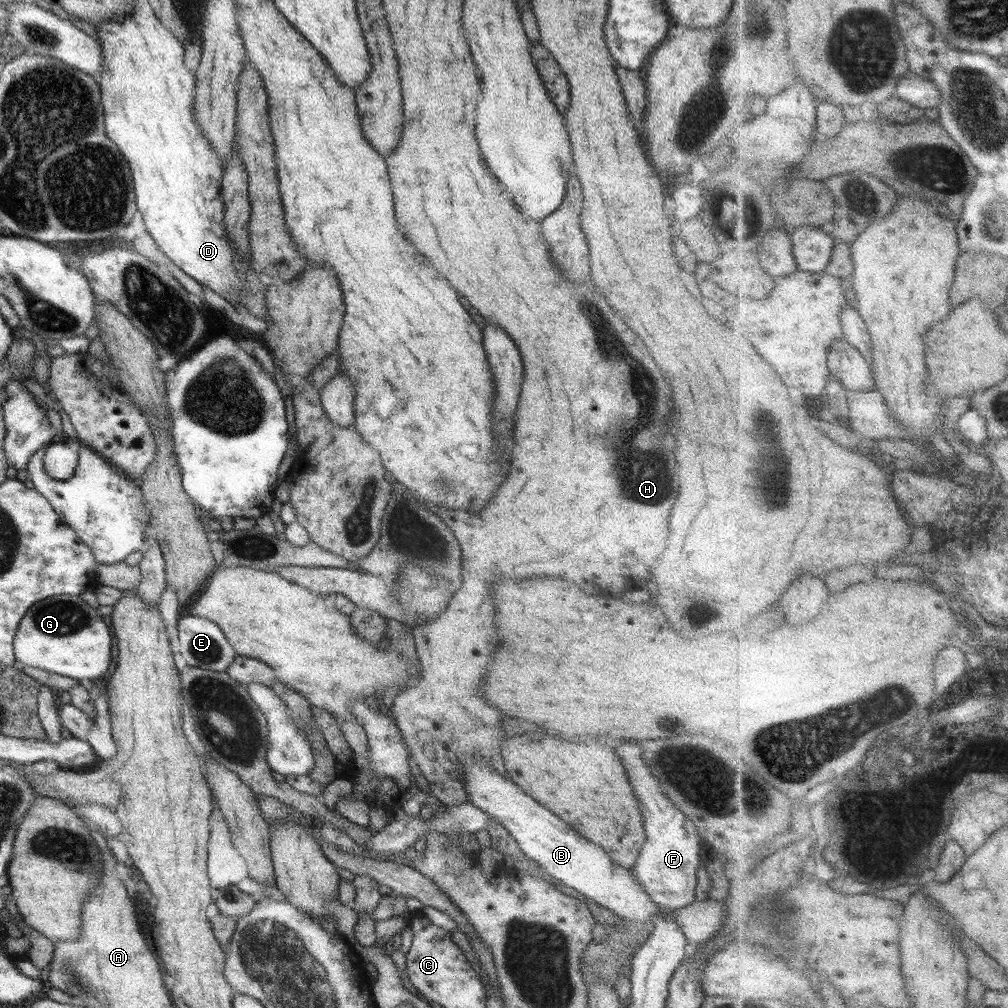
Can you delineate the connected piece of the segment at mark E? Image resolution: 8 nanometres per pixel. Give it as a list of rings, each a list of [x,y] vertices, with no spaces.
[[[181,613],[178,638],[188,666],[225,671],[237,655],[220,627],[207,618]]]

